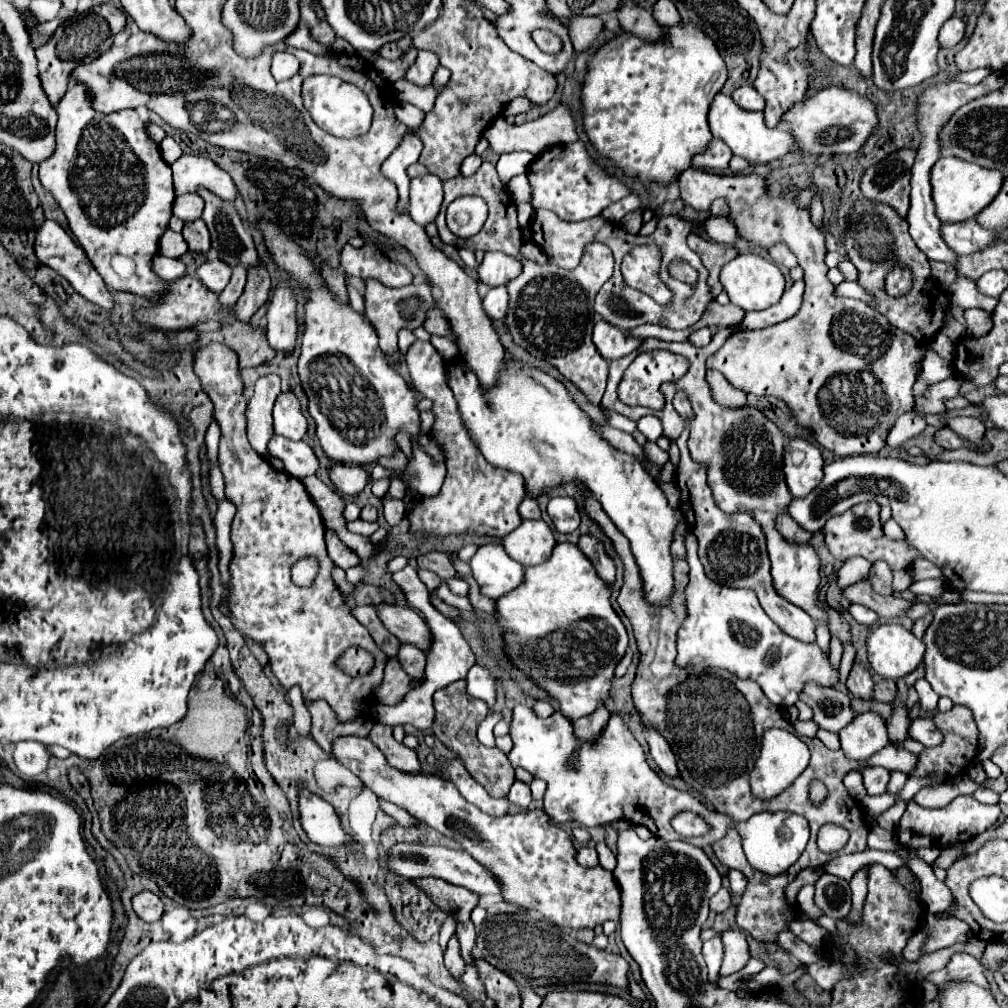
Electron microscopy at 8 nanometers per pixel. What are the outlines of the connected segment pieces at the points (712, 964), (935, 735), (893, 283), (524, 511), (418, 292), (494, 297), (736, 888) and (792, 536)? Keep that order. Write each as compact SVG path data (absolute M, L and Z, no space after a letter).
M714 936L714 938L706 940L702 954L704 954L704 960L708 964L708 982L712 986L716 986L718 978L720 978L718 970L720 970L720 964L722 964L722 938Z
M914 718L908 734L912 736L912 740L918 740L924 746L930 746L930 748L936 746L936 744L942 744L942 740L944 740L942 732L936 728L932 718Z
M894 264L886 274L886 292L890 296L904 296L912 288L912 272L906 264Z
M528 496L520 502L518 512L520 512L522 518L528 518L528 520L538 520L540 518L540 506L538 506L538 502L532 500L532 498L528 498Z
M372 280L368 282L366 288L366 318L374 326L378 338L380 338L380 348L386 356L392 356L398 352L398 330L402 328L420 328L426 320L426 314L430 308L436 306L436 296L432 292L430 284L408 284L402 288L386 288L384 284Z
M506 286L492 288L484 298L484 312L494 320L502 320L506 316L506 310L508 310L508 290L506 290Z
M730 870L728 872L728 880L730 880L730 888L736 896L742 896L744 890L746 890L746 878L744 874L740 874L738 870Z
M788 514L779 515L776 519L775 527L791 543L807 543L812 537L812 534L808 534Z

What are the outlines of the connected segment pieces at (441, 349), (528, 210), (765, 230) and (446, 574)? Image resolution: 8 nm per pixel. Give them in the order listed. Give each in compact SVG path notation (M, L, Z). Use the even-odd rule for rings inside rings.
M432 335L430 342L445 360L450 360L454 356L458 355L458 347L447 338Z
M518 204L518 222L522 228L528 228L534 216L534 208L530 204Z
M688 168L686 172L680 174L678 182L680 182L680 188L682 188L682 200L684 200L686 204L690 204L692 208L696 208L696 210L708 210L710 204L714 202L714 198L728 198L728 202L730 202L730 216L728 216L728 218L736 224L738 232L740 232L746 240L750 240L750 242L754 242L754 244L758 244L758 246L762 246L762 248L770 248L772 244L784 240L784 242L792 248L792 252L798 256L798 262L800 262L800 266L804 268L806 292L804 292L804 302L802 302L800 312L798 312L796 316L792 316L790 320L780 322L780 324L776 324L776 326L772 326L772 328L764 328L764 330L742 330L742 328L738 328L738 330L734 330L734 334L726 340L726 344L724 344L716 354L712 354L712 356L708 358L708 362L706 362L708 368L716 368L716 370L720 370L720 372L726 376L726 380L728 380L734 388L744 390L746 394L756 394L756 396L778 396L778 398L782 398L782 400L790 406L790 410L794 412L794 416L798 418L798 424L804 426L804 428L810 428L810 430L818 432L818 422L820 422L820 438L816 438L816 440L818 440L826 450L834 452L836 456L876 454L876 452L886 444L886 436L888 436L890 428L894 426L896 418L898 418L900 414L908 412L908 410L914 406L912 386L914 386L914 382L916 382L916 374L918 374L918 370L920 370L920 366L922 366L922 360L924 360L924 354L926 354L926 346L920 344L914 336L904 334L904 330L894 328L894 326L892 326L892 324L890 324L890 322L888 322L888 320L886 320L876 308L872 308L872 306L868 306L868 304L864 304L862 301L852 298L840 298L840 296L834 294L834 284L826 278L826 274L828 274L828 266L826 266L826 262L824 262L824 256L826 256L826 252L828 252L828 250L826 250L826 238L824 238L824 234L812 224L810 214L804 212L804 210L800 210L800 208L794 204L794 190L792 190L788 196L784 196L784 198L772 198L772 196L766 194L764 178L758 176L758 174L748 174L748 176L718 176L718 174L710 174L710 172L706 172L706 170L700 170L700 168L698 168L698 170L696 170L696 168ZM824 388L826 388L828 398L822 398L822 396L820 396Z
M434 550L434 552L422 554L422 556L418 556L418 566L436 572L442 580L450 580L456 576L456 568L454 568L450 552L436 552Z

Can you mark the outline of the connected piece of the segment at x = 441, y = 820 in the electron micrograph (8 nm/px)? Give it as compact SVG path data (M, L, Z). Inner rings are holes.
M342 736L334 740L332 750L336 760L352 770L378 798L404 808L416 820L462 842L468 854L480 860L480 864L486 864L486 868L492 868L500 876L500 884L504 884L504 900L526 910L536 910L558 926L570 926L574 930L594 928L606 920L620 922L620 890L612 872L602 866L580 866L570 836L552 824L544 810L536 808L500 818L488 816L466 802L458 788L440 774L404 774L392 768L370 738Z

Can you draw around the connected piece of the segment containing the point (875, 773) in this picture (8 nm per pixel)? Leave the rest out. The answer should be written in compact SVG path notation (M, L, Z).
M874 766L874 768L864 768L860 772L864 776L864 786L866 786L870 796L878 796L878 794L886 792L886 786L890 780L890 770Z

